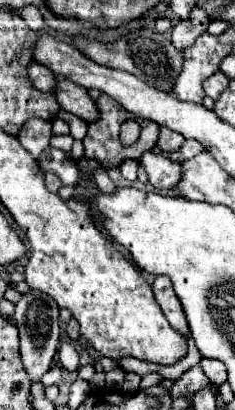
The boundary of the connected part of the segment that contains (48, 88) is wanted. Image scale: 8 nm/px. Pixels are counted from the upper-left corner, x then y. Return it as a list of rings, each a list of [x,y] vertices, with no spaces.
[[[29,62],[27,66],[27,76],[31,80],[31,84],[43,92],[53,92],[55,90],[55,74],[47,68],[41,66],[39,62]]]

